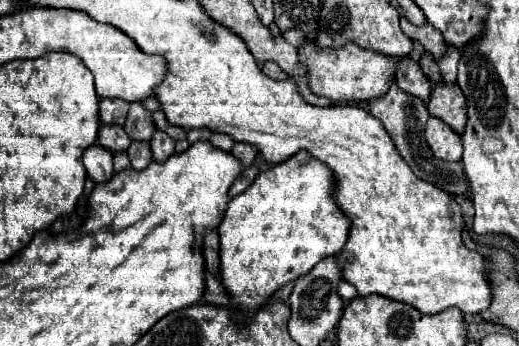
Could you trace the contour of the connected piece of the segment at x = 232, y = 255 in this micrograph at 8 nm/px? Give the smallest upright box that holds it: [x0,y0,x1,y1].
[218,150,350,316]

